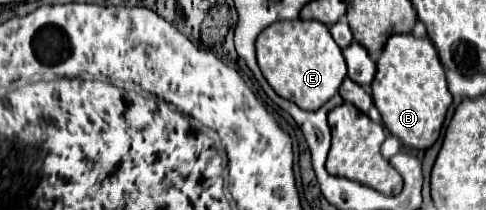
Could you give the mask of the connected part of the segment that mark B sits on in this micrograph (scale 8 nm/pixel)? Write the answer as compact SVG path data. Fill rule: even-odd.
M416 22L412 34L394 34L388 38L372 82L372 100L382 114L382 124L406 148L426 150L440 136L448 106L452 104L452 94L436 48L428 38L424 38L424 24Z

